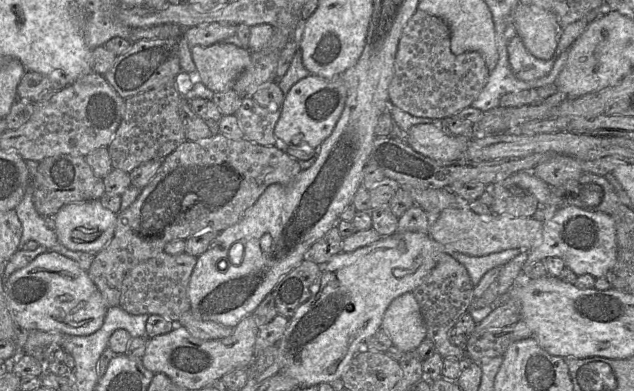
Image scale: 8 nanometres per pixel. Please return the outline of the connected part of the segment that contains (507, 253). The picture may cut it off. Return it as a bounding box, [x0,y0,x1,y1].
[451,248,533,286]

